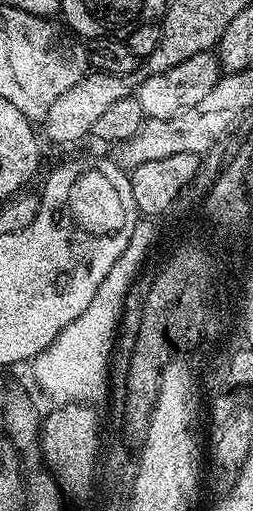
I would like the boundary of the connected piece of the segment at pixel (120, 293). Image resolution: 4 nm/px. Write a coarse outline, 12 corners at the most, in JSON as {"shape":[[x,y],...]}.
{"shape":[[141,221],[89,309],[33,360],[56,404],[98,404],[131,282],[155,239]]}

